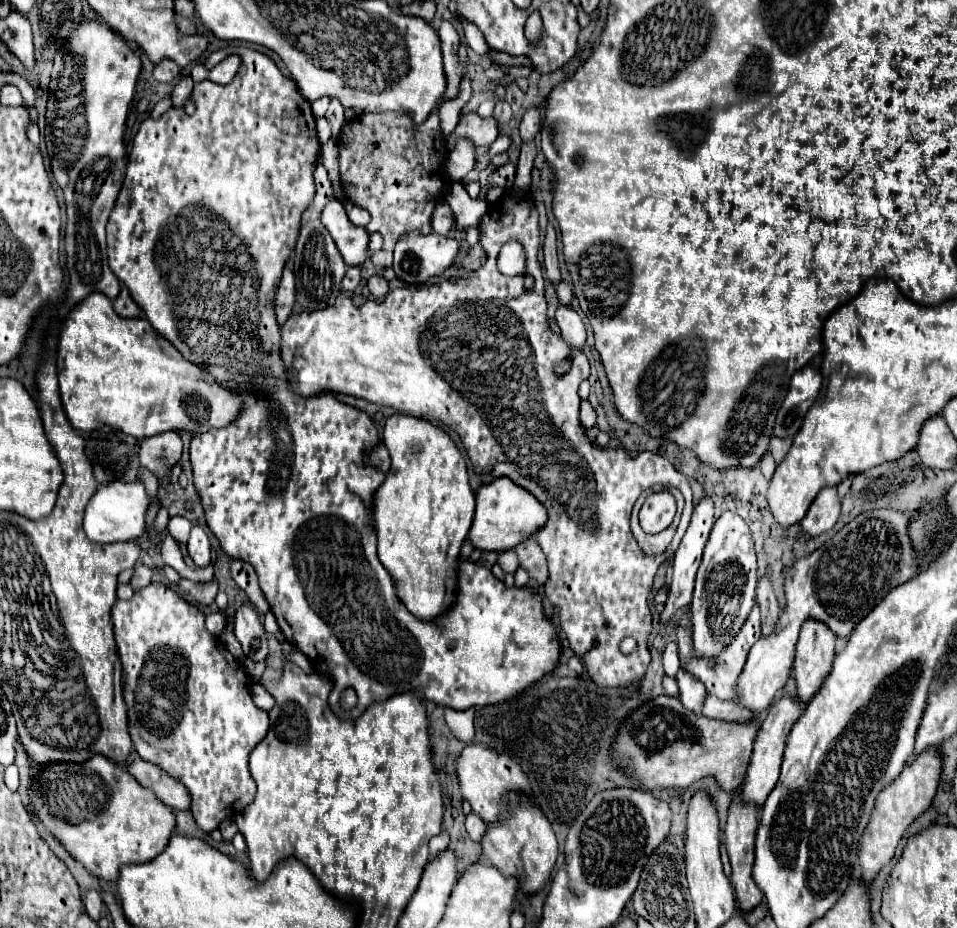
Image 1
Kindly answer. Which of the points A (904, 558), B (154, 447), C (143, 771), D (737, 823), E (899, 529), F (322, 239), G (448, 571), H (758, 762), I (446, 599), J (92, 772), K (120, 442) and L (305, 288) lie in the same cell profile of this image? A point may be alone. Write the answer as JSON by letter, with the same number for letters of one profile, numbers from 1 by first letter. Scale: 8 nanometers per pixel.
{"A":1,"B":2,"C":3,"D":4,"E":1,"F":5,"G":6,"H":7,"I":6,"J":8,"K":9,"L":5}

